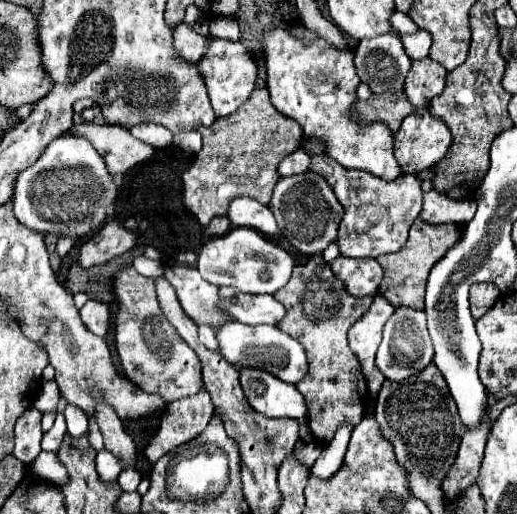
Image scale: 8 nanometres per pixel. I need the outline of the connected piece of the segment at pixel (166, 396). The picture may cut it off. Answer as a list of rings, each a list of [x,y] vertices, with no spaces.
[[[127,266],[121,270],[121,274],[117,274],[113,286],[121,304],[115,316],[115,342],[123,374],[143,392],[159,394],[167,402],[201,392],[201,362],[187,342],[181,342],[181,336],[161,312],[155,294],[155,282],[141,276],[133,266]]]

